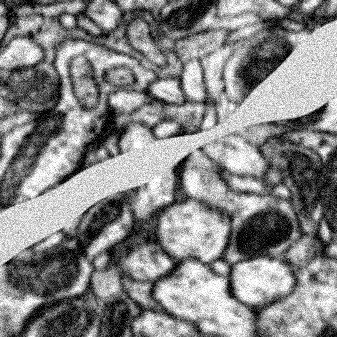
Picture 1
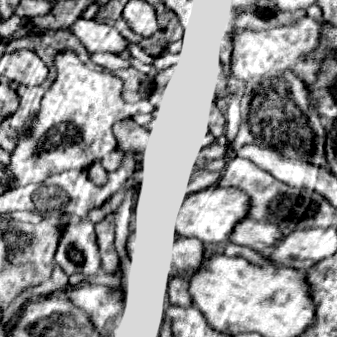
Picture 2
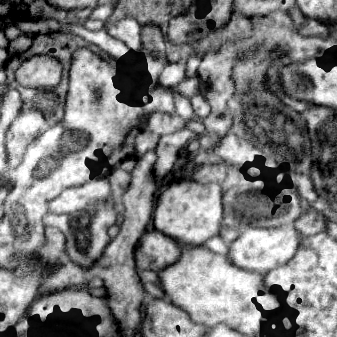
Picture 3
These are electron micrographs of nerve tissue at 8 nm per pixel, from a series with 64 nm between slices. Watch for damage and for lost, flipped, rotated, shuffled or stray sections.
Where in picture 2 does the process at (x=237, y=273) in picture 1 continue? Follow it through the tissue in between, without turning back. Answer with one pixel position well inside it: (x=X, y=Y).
(x=301, y=249)

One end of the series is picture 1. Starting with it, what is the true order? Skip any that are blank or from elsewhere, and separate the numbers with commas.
1, 3, 2

